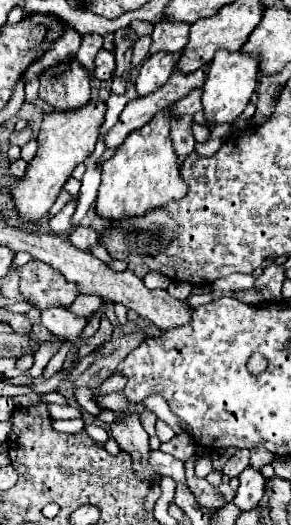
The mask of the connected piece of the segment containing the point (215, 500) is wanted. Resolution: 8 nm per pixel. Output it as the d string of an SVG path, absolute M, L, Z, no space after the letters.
M196 452L188 462L186 462L186 480L188 480L188 488L196 494L196 498L199 502L204 501L210 504L200 504L207 508L221 507L227 502L224 500L222 494L218 491L218 488L210 486L206 480L198 478L194 474L194 462L200 458L200 454Z

